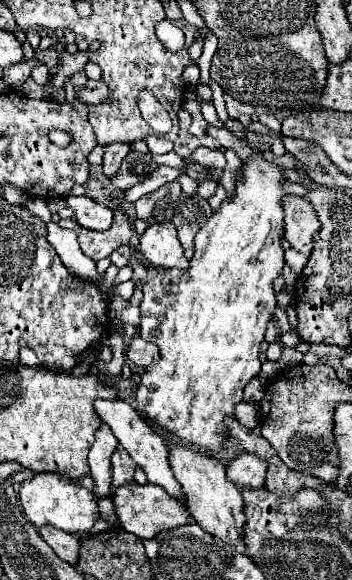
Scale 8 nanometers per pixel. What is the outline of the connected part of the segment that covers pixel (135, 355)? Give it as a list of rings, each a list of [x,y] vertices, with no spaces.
[[[135,337],[129,347],[127,347],[127,357],[137,365],[137,367],[149,367],[151,363],[157,363],[161,359],[161,353],[155,343],[143,341],[141,337]]]

